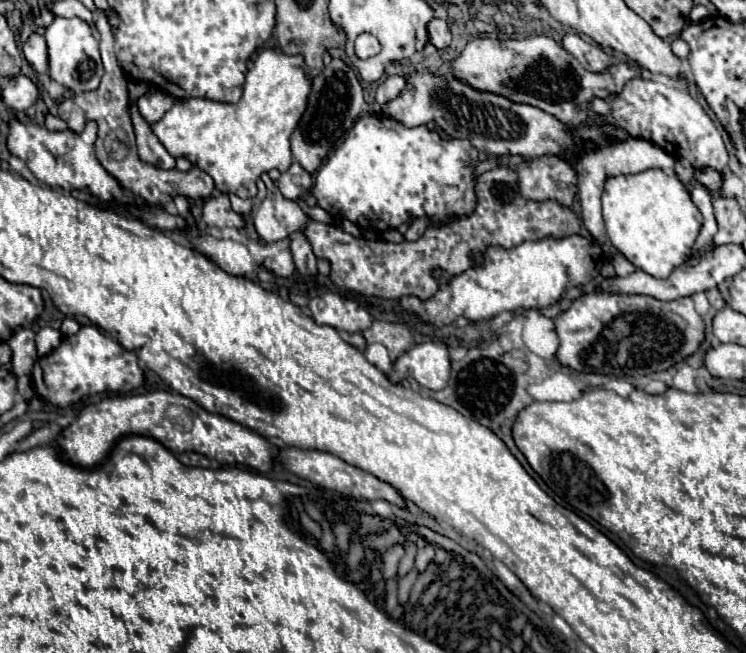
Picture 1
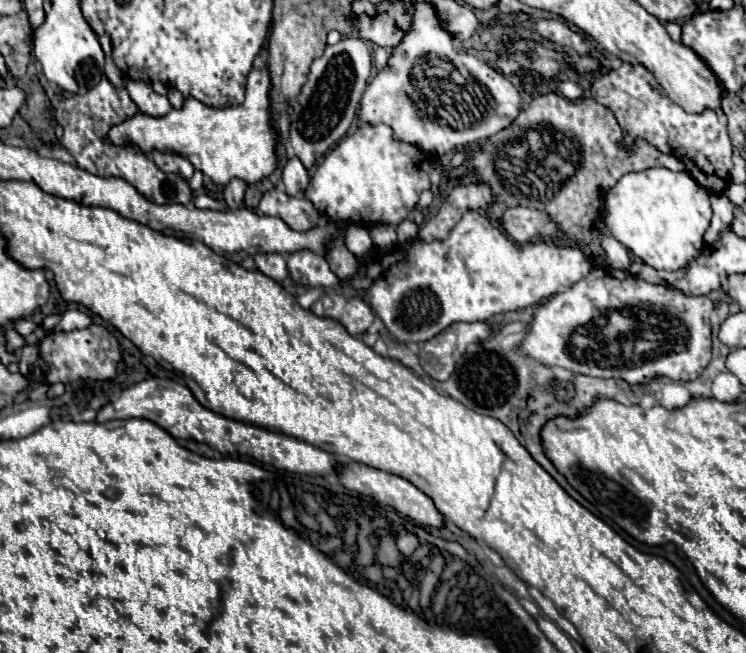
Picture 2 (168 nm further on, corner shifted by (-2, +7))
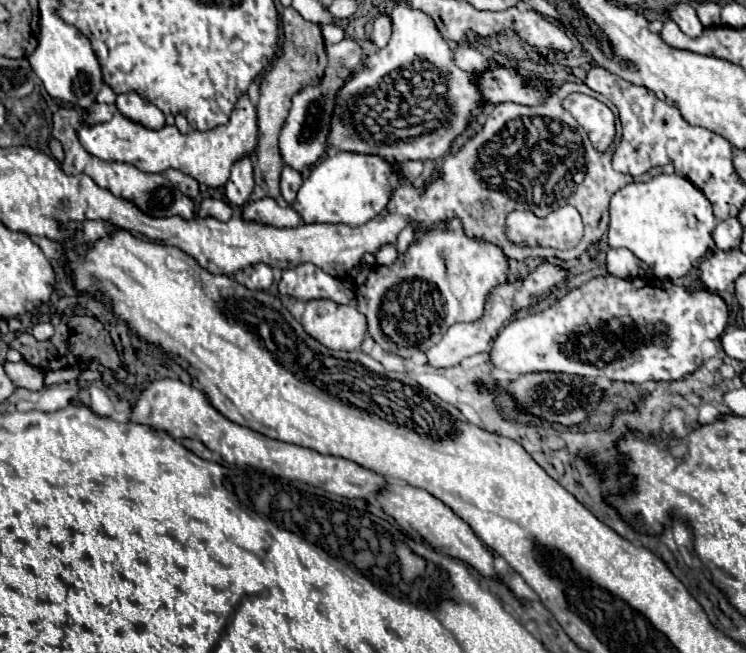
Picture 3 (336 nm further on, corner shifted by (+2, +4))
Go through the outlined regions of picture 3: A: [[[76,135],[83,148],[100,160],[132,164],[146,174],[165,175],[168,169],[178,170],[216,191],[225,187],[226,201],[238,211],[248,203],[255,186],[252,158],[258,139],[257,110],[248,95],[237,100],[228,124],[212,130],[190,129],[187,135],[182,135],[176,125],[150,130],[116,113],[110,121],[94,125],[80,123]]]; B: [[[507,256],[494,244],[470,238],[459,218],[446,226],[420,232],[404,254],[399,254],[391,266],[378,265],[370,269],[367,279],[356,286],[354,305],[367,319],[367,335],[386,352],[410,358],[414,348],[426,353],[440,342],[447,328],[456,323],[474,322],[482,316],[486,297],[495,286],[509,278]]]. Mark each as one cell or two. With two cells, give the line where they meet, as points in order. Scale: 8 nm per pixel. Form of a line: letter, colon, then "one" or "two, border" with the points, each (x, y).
A: two, border (253, 155), (246, 154), (231, 166), (230, 175), (224, 184), (225, 186)
B: one

